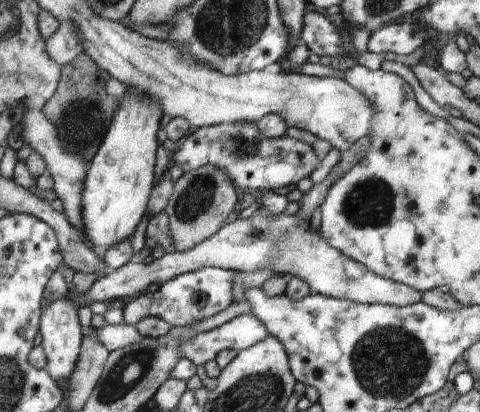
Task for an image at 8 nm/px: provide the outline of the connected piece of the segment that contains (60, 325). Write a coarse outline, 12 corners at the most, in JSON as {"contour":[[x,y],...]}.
{"contour":[[66,297],[46,304],[40,348],[46,372],[69,380],[85,338]]}

